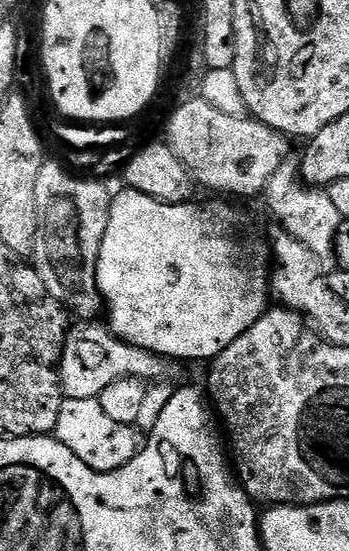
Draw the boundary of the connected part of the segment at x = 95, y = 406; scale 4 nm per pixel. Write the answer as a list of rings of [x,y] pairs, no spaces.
[[[66,398],[53,433],[59,443],[73,450],[73,453],[94,471],[115,472],[138,454],[139,440],[137,441],[133,432],[132,426],[127,427],[110,420],[101,409],[98,399]]]

